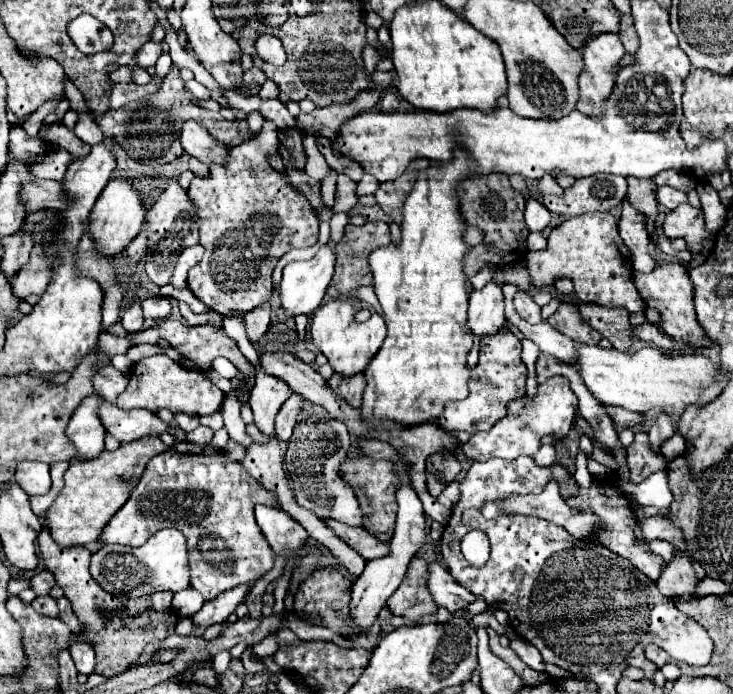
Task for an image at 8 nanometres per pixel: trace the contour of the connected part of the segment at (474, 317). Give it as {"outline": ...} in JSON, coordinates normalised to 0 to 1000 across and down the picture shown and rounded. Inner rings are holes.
{"outline":[[[666,406],[658,418],[644,421],[638,441],[638,473],[647,484],[674,484],[688,473],[685,412]]]}

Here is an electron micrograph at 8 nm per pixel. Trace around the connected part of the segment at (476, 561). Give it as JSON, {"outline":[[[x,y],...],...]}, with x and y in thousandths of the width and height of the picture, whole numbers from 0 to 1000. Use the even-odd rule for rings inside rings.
{"outline":[[[641,764],[630,778],[630,795],[633,795],[633,804],[638,807],[638,813],[652,816],[652,818],[660,816],[666,807],[666,795],[668,795],[668,784],[666,784],[666,775],[660,772],[660,767]]]}

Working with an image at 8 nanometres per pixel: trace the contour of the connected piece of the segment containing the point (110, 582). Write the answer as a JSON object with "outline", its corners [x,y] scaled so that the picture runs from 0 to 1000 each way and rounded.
{"outline":[[[225,761],[213,767],[196,787],[142,787],[126,798],[123,824],[128,836],[153,859],[186,862],[221,850],[246,853],[259,844],[259,816],[256,816],[256,787],[251,769],[240,761]]]}

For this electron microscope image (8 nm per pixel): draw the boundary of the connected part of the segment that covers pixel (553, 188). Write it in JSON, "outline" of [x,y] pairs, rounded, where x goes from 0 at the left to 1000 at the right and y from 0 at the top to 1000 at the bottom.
{"outline":[[[742,254],[742,256],[734,262],[734,274],[737,274],[737,280],[759,280],[759,282],[764,282],[764,277],[769,277],[769,274],[759,265],[759,259],[756,259],[753,254]]]}

